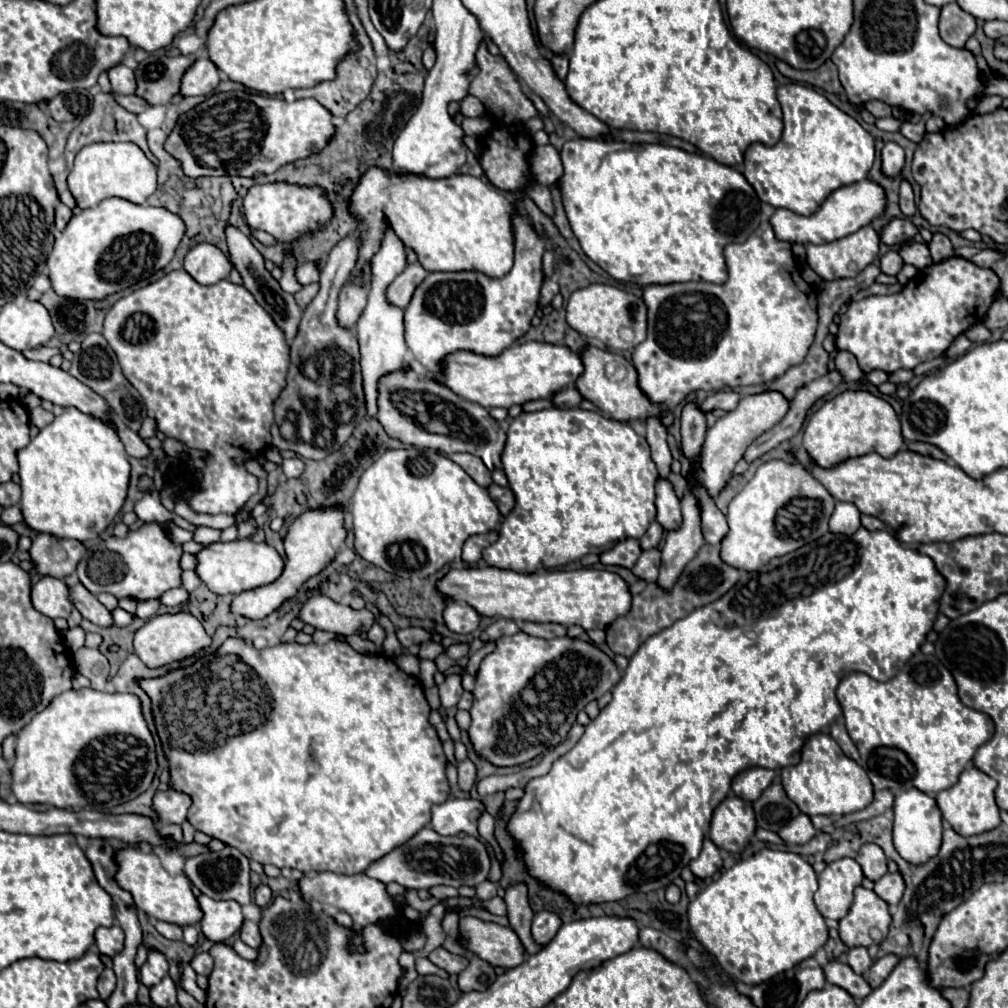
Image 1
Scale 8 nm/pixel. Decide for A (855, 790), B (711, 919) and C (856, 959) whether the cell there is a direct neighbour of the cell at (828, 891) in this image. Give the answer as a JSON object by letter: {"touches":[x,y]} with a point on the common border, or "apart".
{"A":"apart","B":{"touches":[813,898]},"C":"apart"}

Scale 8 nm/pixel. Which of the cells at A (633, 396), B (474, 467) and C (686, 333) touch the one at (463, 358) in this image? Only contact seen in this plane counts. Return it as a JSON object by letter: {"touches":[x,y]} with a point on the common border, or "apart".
{"A":{"touches":[583,366]},"B":"apart","C":"apart"}

